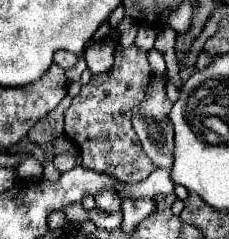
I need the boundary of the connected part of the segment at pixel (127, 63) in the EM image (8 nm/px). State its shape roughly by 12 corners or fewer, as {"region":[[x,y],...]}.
{"region":[[115,49],[65,113],[81,167],[157,169],[131,127],[151,67],[147,51]]}

